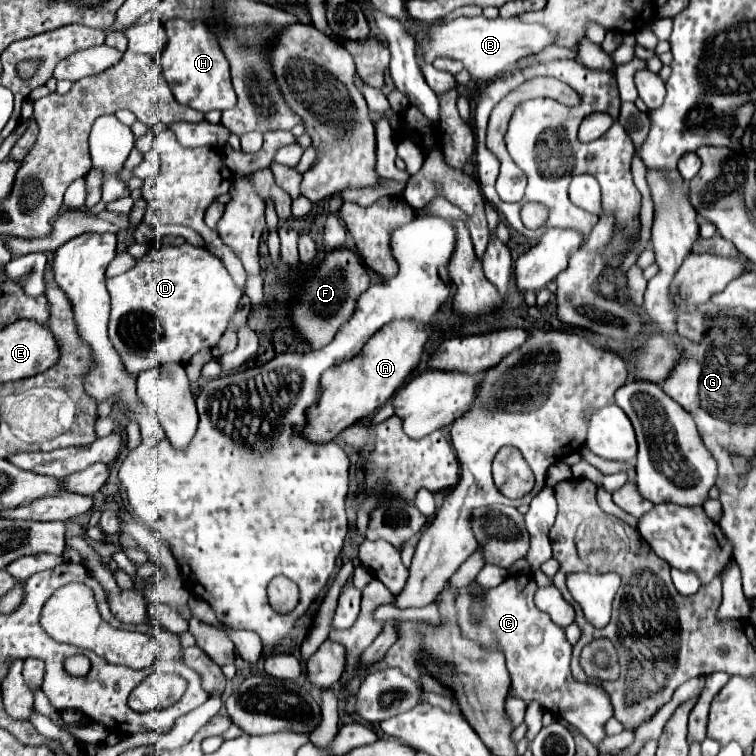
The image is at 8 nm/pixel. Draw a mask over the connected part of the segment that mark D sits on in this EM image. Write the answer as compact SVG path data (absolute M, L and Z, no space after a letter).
M192 244L150 248L134 268L106 282L111 304L108 335L130 374L166 362L186 364L200 348L218 344L242 296L224 264Z

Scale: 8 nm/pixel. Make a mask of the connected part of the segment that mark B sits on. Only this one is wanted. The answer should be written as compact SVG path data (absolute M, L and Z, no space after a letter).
M518 16L510 18L456 18L448 24L434 24L432 28L422 28L416 34L416 44L424 52L426 62L434 62L438 56L448 56L454 60L462 60L464 68L476 82L494 80L502 70L510 68L524 56L532 56L542 52L546 46L554 42L554 34L544 30L544 26L522 22Z

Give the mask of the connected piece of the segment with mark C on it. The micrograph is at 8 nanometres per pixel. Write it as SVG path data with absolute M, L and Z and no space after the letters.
M508 576L500 586L484 595L485 605L482 618L474 621L470 594L458 594L456 610L458 625L462 636L476 640L484 646L490 646L494 640L494 648L502 650L506 656L506 666L512 676L510 694L518 696L526 702L538 700L542 708L548 708L554 716L566 720L576 726L594 746L598 746L606 738L606 722L612 718L612 704L608 694L598 684L582 684L576 682L570 674L570 656L572 646L564 636L564 628L554 624L548 614L542 614L534 604L536 582L532 576Z

